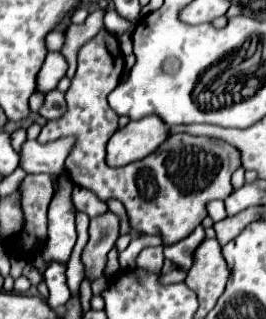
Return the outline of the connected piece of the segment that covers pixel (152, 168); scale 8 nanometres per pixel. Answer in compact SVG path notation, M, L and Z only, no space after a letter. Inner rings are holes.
M101 31L95 39L83 45L79 51L79 67L75 79L65 93L67 113L61 119L47 121L37 139L41 143L51 143L61 135L75 137L75 145L65 159L65 169L69 171L71 181L93 191L101 199L119 199L131 217L133 231L145 235L157 233L165 239L165 245L171 245L175 241L181 241L201 224L207 215L205 207L209 201L223 201L229 197L231 175L241 167L241 153L221 139L177 133L171 135L163 147L159 147L147 159L111 169L105 163L105 145L119 128L119 115L109 107L107 95L119 85L123 65L125 59L117 37L109 31Z

